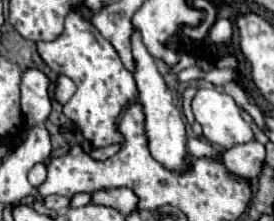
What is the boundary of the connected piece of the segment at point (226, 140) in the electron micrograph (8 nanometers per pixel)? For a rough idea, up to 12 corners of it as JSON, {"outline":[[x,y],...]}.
{"outline":[[217,89],[193,97],[203,137],[221,149],[253,131],[233,97]]}

